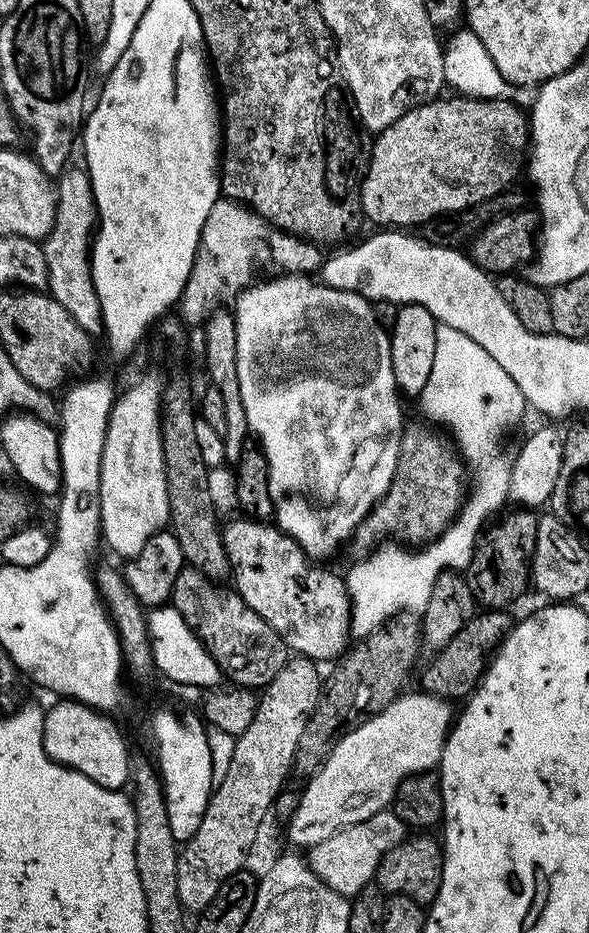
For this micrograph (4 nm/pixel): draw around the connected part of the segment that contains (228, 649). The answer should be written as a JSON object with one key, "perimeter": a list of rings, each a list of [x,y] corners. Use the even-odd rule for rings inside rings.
{"perimeter":[[[186,566],[174,582],[171,607],[182,614],[226,680],[249,690],[263,689],[285,667],[290,649],[268,622],[246,606],[241,596],[234,590],[226,591],[220,587],[198,569]]]}

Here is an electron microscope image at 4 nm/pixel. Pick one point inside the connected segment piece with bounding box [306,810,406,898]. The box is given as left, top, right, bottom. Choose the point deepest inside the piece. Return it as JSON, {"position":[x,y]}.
{"position":[347,861]}

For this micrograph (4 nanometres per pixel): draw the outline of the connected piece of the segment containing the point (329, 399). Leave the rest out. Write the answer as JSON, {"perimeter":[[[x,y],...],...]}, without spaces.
{"perimeter":[[[273,275],[259,284],[253,282],[234,300],[236,318],[236,357],[238,386],[242,386],[242,410],[246,410],[249,433],[260,441],[270,466],[270,498],[274,502],[275,527],[300,545],[309,558],[324,562],[339,550],[340,544],[353,539],[356,527],[368,517],[381,498],[390,490],[392,480],[400,469],[400,440],[404,436],[406,419],[400,409],[401,393],[396,387],[394,366],[390,362],[390,332],[376,320],[375,307],[357,292],[329,288],[311,275]]]}

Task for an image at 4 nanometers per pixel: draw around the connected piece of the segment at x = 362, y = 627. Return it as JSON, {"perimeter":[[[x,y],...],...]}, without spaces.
{"perimeter":[[[440,326],[436,330],[430,382],[426,382],[418,404],[424,407],[425,421],[441,424],[436,425],[441,429],[448,428],[447,435],[454,441],[470,473],[470,487],[464,507],[437,540],[419,550],[409,550],[396,542],[385,543],[346,572],[348,598],[352,602],[350,632],[356,638],[369,636],[375,628],[381,628],[401,614],[423,613],[439,576],[449,570],[467,569],[486,525],[501,511],[503,504],[509,503],[513,457],[504,453],[504,435],[523,418],[526,409],[524,395],[514,378],[510,378],[474,338]]]}

